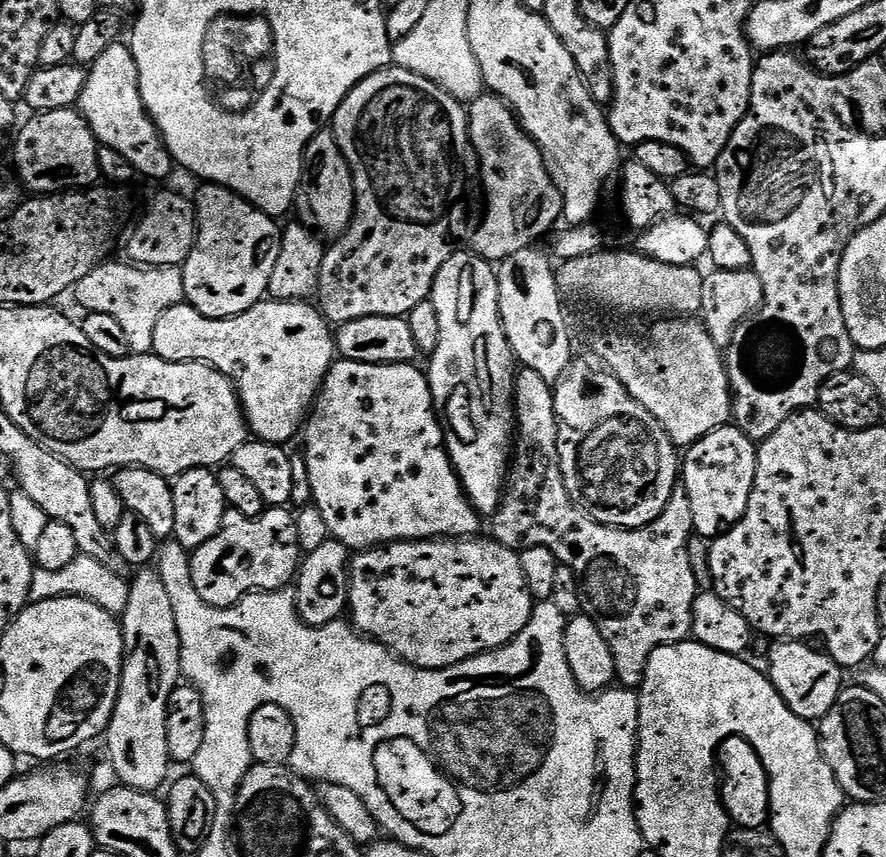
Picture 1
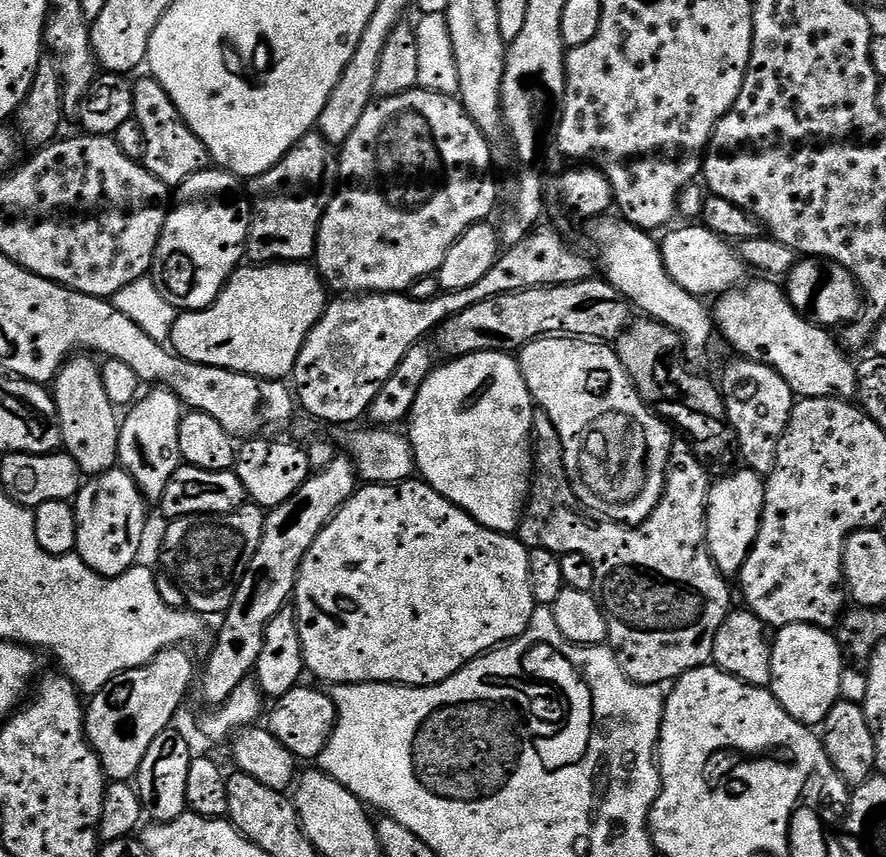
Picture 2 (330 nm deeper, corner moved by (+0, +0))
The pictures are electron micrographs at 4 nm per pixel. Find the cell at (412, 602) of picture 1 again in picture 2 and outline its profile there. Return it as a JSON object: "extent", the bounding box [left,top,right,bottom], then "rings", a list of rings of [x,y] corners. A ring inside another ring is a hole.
{"extent":[294,478,538,686],"rings":[[[413,478],[399,484],[364,484],[344,503],[325,526],[322,534],[310,546],[306,558],[296,576],[294,607],[302,642],[304,666],[328,686],[337,684],[399,684],[401,686],[427,686],[441,684],[455,672],[460,672],[470,661],[483,656],[493,648],[501,647],[509,640],[518,639],[530,626],[532,613],[538,605],[530,594],[528,573],[529,549],[515,535],[483,528],[468,512],[451,504],[442,494],[434,491],[423,479]]]}

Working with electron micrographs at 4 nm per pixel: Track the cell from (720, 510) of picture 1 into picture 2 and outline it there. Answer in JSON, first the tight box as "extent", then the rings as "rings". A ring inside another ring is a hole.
{"extent":[706,470,765,578],"rings":[[[747,470],[729,471],[720,481],[708,489],[706,510],[706,542],[712,561],[725,578],[736,578],[740,567],[746,562],[754,542],[758,538],[760,519],[764,513],[765,481],[757,472]]]}

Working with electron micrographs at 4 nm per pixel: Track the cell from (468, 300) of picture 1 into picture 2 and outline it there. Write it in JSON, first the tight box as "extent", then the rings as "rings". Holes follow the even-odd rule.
{"extent":[406,352,534,534],"rings":[[[475,352],[469,356],[456,356],[449,364],[433,367],[432,373],[422,382],[412,407],[406,435],[412,442],[412,453],[416,456],[416,472],[425,484],[430,485],[438,494],[445,496],[451,504],[456,504],[463,512],[468,512],[483,528],[495,532],[512,534],[519,529],[520,517],[524,514],[524,506],[528,502],[528,493],[532,491],[534,475],[534,437],[532,435],[532,414],[534,401],[526,382],[520,373],[520,366],[515,355],[506,352]]]}

